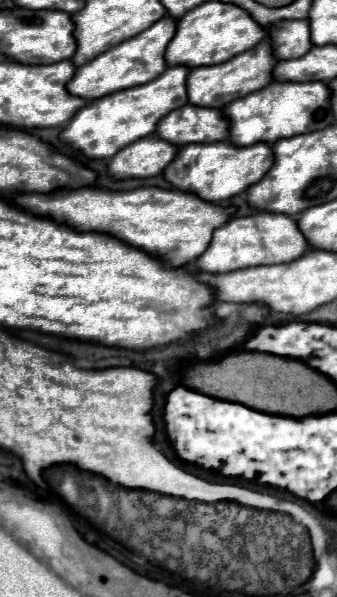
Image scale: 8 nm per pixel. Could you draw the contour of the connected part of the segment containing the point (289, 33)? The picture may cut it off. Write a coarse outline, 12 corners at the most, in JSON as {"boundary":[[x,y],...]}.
{"boundary":[[308,20],[268,28],[278,60],[312,50]]}

